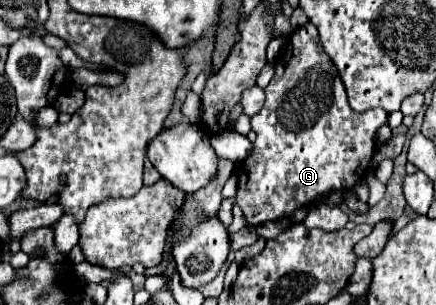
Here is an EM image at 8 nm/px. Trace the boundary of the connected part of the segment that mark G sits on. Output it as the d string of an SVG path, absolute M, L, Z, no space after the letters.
M311 23L291 33L283 55L275 65L275 77L265 87L265 95L267 101L263 109L255 117L251 117L253 131L257 133L253 151L239 169L237 205L241 207L249 227L259 227L267 221L287 217L301 207L311 207L333 189L345 191L355 187L363 179L373 159L375 131L385 125L389 117L389 113L381 107L369 109L365 113L355 113L349 107L341 79L337 77L337 71L333 69L329 57L325 57L317 41L317 29L313 29Z

